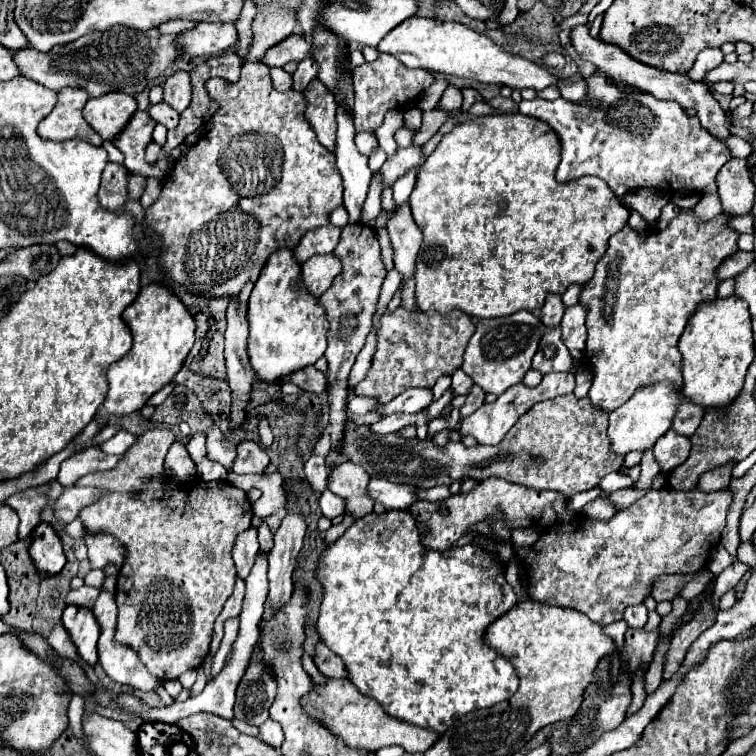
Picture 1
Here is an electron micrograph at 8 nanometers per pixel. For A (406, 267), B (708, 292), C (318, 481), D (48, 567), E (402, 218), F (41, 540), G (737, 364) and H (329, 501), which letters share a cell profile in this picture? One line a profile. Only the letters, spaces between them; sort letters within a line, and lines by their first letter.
A E
B
C
D F
G
H

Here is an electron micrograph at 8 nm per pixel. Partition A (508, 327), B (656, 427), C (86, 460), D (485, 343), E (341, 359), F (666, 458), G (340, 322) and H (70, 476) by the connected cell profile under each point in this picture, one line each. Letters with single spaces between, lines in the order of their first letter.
A D
B
C H
E G
F

